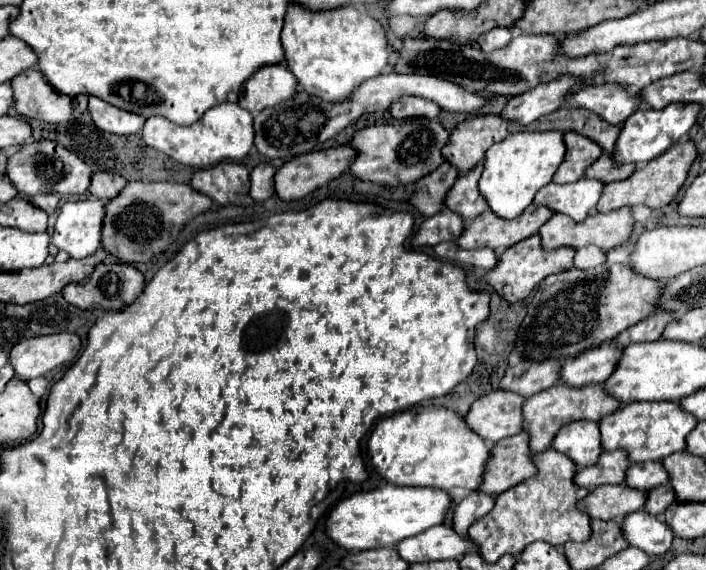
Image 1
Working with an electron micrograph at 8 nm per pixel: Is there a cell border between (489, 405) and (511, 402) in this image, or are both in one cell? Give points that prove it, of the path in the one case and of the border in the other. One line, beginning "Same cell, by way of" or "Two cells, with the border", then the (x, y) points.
Same cell, by way of (500, 400)

